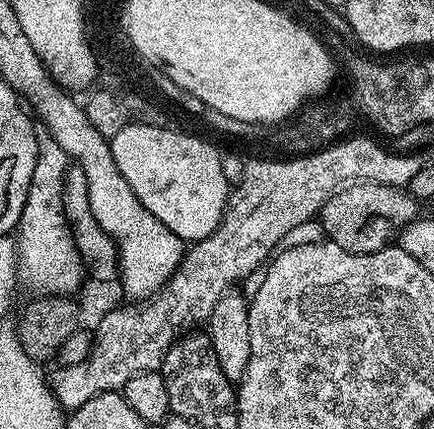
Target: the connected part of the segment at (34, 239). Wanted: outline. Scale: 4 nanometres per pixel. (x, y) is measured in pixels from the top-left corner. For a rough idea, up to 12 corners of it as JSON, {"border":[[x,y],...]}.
{"border":[[40,132],[17,226],[17,277],[75,295],[85,266],[63,213],[67,152]]}

